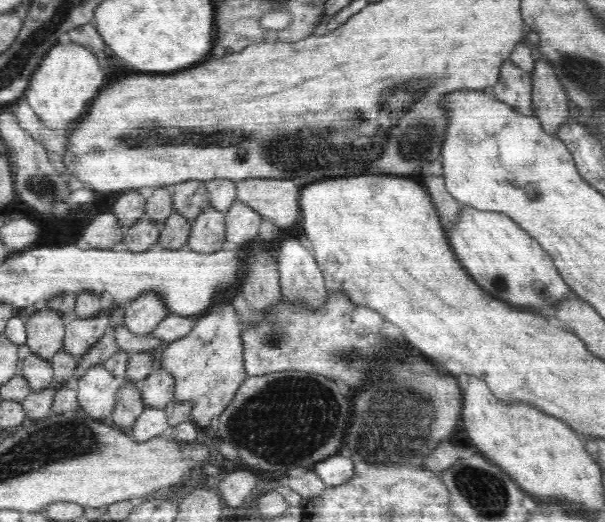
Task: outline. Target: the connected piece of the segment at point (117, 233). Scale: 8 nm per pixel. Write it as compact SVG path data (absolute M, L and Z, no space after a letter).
M105 210L96 214L90 221L85 230L83 238L91 248L109 250L116 244L124 241L126 228L121 225L117 215L113 210Z

